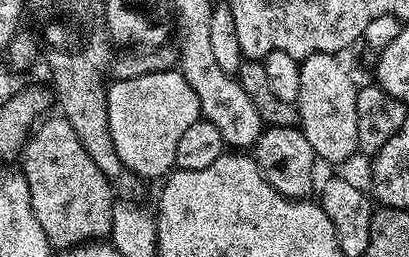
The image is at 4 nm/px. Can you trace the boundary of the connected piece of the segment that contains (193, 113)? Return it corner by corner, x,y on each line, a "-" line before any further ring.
178,69
150,71
146,75
131,79
114,79
108,88
108,129
111,131
112,145
115,146
117,156
127,169
143,181
165,180
166,176
175,170
176,149
184,132
198,122
202,114
200,97
196,97
192,85
188,85
188,81

